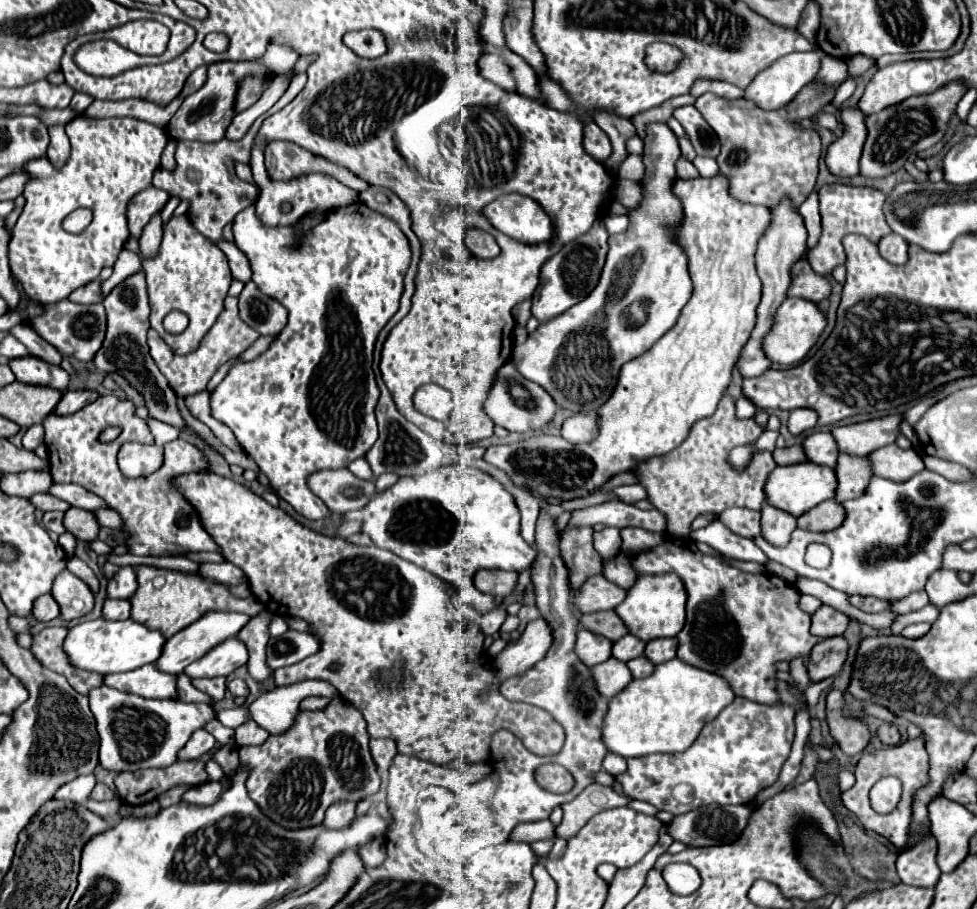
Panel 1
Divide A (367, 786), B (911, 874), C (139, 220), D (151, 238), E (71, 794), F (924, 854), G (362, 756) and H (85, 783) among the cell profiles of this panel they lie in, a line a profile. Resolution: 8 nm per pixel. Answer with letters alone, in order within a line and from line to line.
A G
B F
C
D
E H

